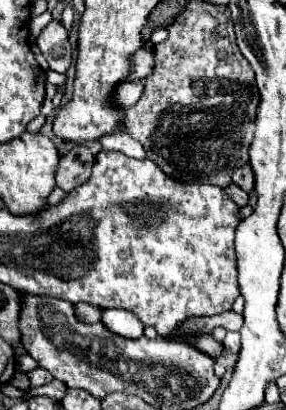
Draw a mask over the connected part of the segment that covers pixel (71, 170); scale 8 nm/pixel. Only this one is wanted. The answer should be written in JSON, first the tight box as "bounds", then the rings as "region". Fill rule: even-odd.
{"bounds":[56,144,94,192],"region":[[[76,144],[68,154],[60,158],[56,170],[56,184],[66,192],[78,188],[80,184],[84,184],[86,178],[90,178],[92,164],[94,164],[92,152],[86,146]]]}

